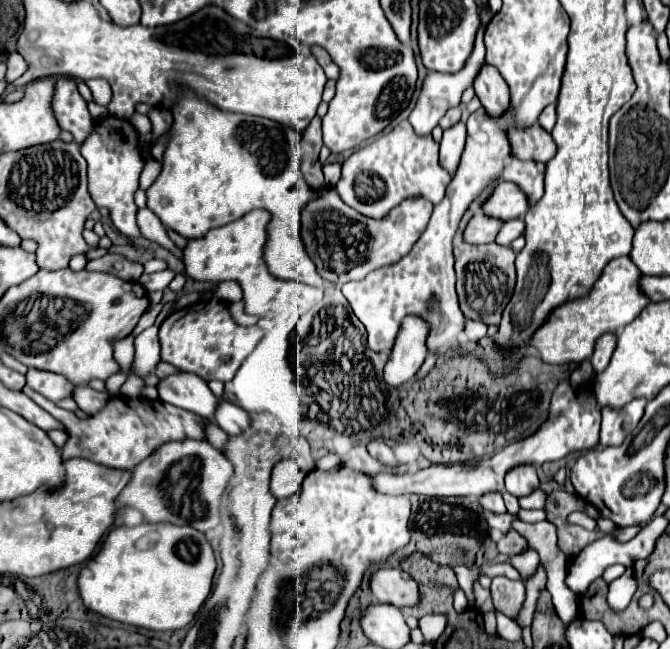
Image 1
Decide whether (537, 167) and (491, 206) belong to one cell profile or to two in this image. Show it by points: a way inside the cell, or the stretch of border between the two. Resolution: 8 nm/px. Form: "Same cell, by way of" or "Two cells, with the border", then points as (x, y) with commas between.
Two cells, with the border (501, 178), (509, 182), (514, 182), (519, 187), (519, 190), (521, 190), (521, 192), (525, 194), (525, 196), (528, 198), (530, 206)

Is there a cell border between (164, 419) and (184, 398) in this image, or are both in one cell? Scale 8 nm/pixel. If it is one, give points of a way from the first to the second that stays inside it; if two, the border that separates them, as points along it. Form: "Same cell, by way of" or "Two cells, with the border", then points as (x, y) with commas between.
Two cells, with the border (158, 397), (163, 402), (168, 402), (173, 404), (173, 406), (183, 408), (183, 410), (194, 412), (203, 418), (214, 419)

